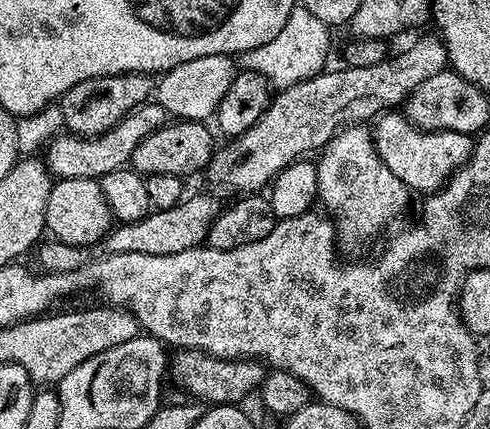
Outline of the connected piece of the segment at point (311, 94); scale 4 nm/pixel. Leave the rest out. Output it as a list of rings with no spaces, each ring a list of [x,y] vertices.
[[[440,35],[421,36],[414,44],[406,46],[402,52],[394,51],[383,62],[375,62],[375,66],[359,66],[358,68],[342,67],[341,72],[322,70],[319,75],[293,84],[290,88],[282,88],[270,99],[267,110],[241,136],[232,137],[225,145],[218,147],[213,154],[213,160],[207,169],[207,177],[213,184],[221,188],[230,188],[233,194],[257,194],[266,186],[272,185],[274,178],[287,167],[302,158],[308,157],[308,152],[316,153],[328,144],[332,136],[337,135],[346,126],[361,126],[372,121],[382,110],[393,110],[404,105],[410,92],[415,91],[427,78],[446,71],[447,57],[445,42]]]

